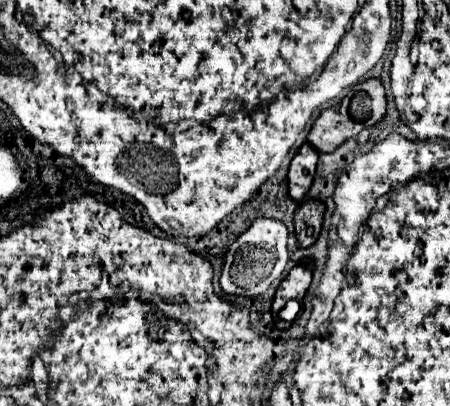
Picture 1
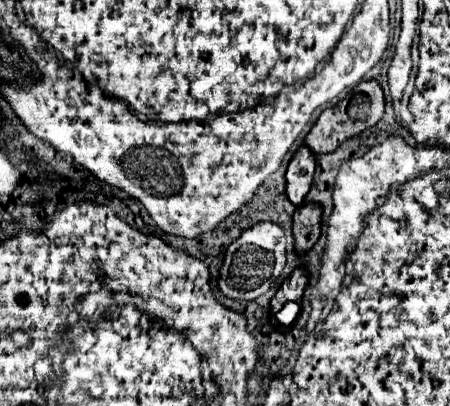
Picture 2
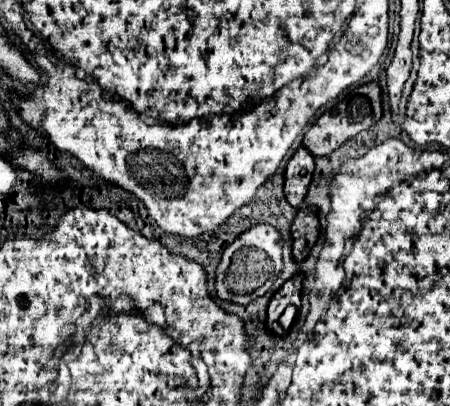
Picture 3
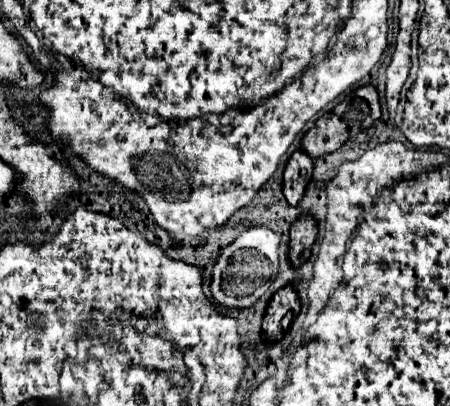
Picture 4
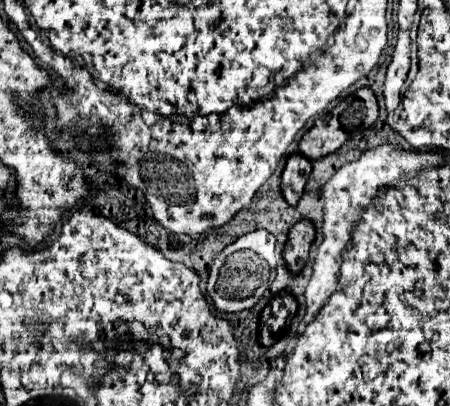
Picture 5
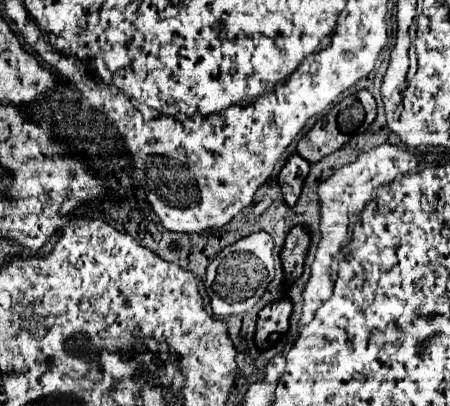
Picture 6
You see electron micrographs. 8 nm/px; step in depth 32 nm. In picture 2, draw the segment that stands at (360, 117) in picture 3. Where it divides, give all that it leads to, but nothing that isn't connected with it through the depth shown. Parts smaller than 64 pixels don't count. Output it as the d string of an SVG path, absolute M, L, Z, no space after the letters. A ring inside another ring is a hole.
M368 80L368 82L360 82L354 88L350 88L350 92L332 108L326 108L320 118L316 120L316 124L312 126L312 130L306 136L306 144L310 146L312 152L316 154L326 154L326 152L334 152L344 140L360 134L366 128L372 128L382 116L384 116L384 92L382 86L376 80Z

